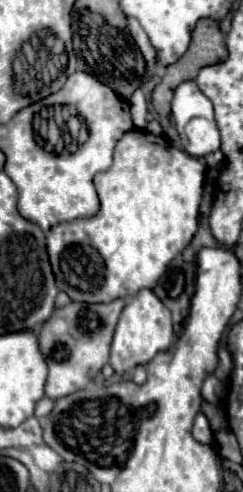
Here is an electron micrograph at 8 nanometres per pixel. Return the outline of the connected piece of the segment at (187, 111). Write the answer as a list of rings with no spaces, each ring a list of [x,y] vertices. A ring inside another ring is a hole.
[[[185,81],[173,95],[173,119],[183,149],[193,157],[219,151],[221,135],[211,101],[199,91],[195,81]]]

